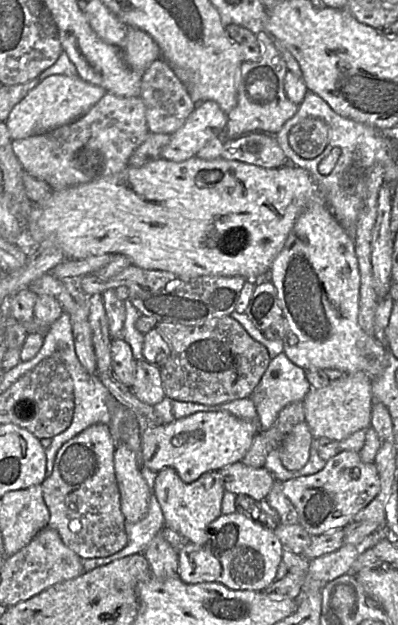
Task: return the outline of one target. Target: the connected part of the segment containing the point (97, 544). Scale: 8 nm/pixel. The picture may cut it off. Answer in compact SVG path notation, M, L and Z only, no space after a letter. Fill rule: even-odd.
M109 425L88 427L62 445L52 472L41 483L50 513L48 527L57 530L64 544L81 559L108 557L128 543L114 470L116 445Z

